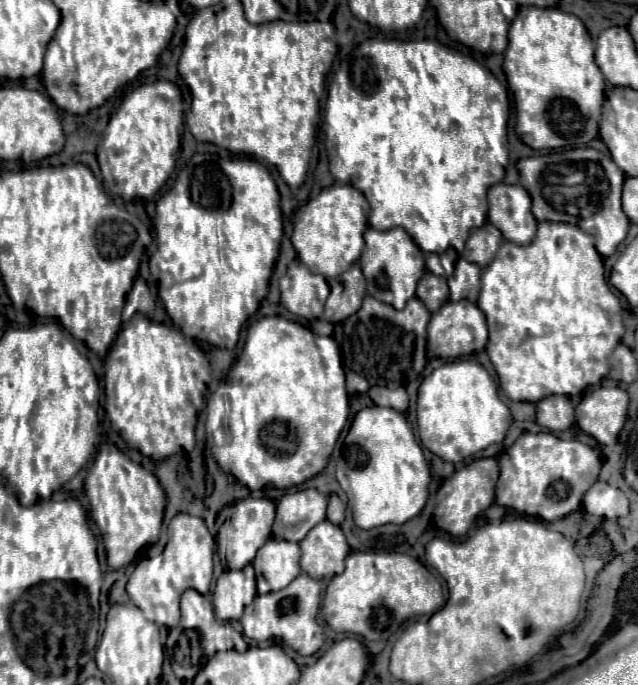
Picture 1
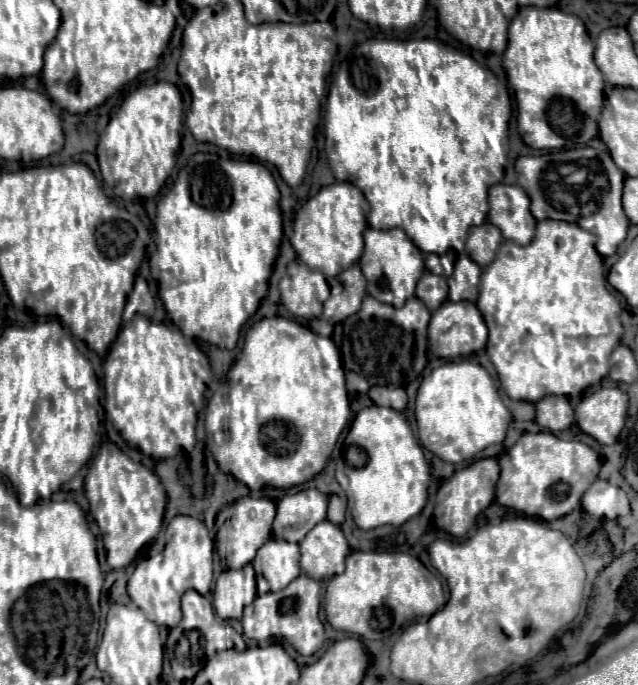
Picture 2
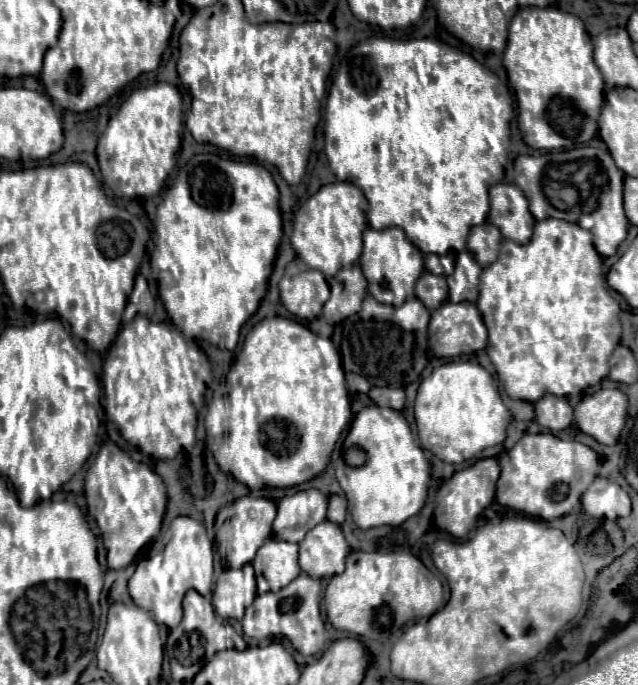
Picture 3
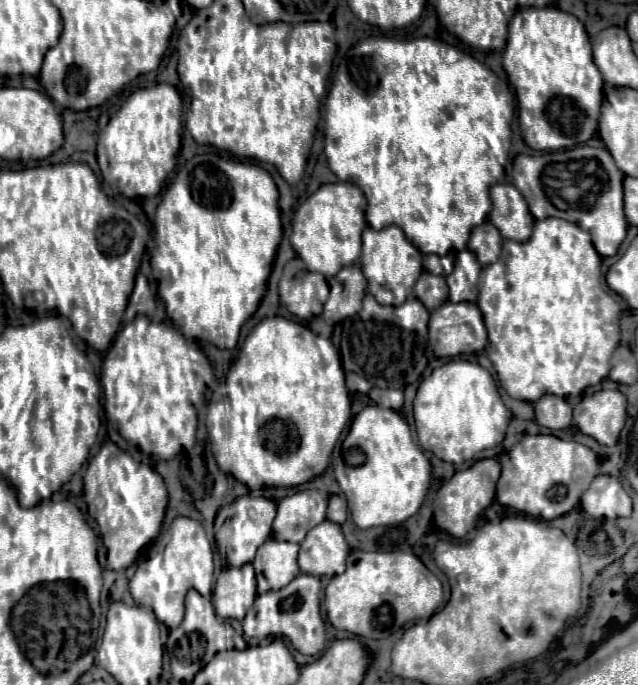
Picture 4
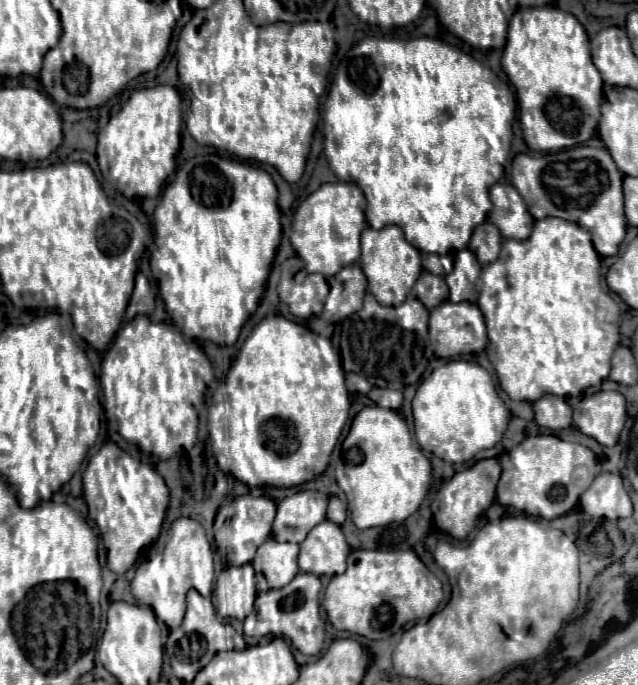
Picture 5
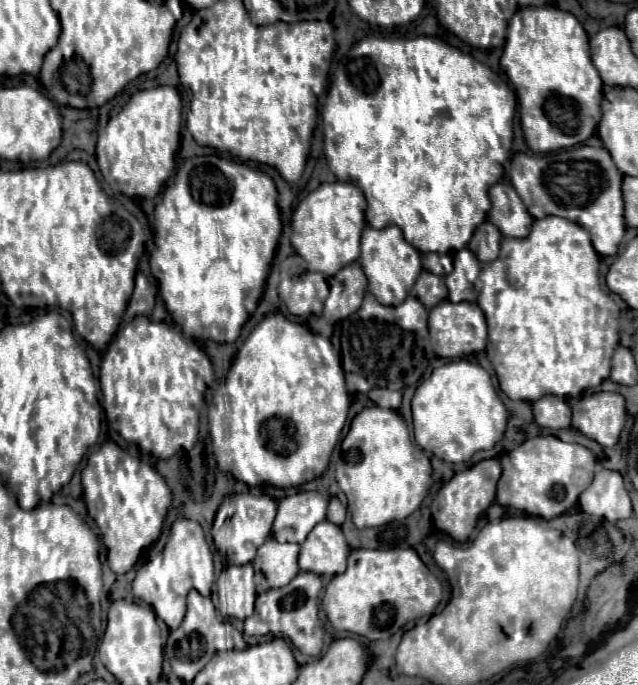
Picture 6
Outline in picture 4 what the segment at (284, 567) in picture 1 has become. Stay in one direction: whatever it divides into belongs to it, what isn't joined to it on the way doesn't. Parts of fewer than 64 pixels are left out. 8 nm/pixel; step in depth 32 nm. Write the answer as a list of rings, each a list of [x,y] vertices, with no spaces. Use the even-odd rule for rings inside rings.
[[[266,540],[258,548],[258,556],[264,564],[264,576],[272,590],[280,590],[290,584],[298,574],[298,544],[280,542],[280,540]]]

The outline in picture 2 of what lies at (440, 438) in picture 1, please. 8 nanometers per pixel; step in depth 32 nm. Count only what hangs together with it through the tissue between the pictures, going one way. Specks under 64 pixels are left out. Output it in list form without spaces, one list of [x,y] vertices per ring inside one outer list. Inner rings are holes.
[[[470,360],[446,362],[422,380],[416,398],[420,445],[444,462],[464,462],[490,444],[500,444],[512,422],[510,410],[498,396],[490,374]]]

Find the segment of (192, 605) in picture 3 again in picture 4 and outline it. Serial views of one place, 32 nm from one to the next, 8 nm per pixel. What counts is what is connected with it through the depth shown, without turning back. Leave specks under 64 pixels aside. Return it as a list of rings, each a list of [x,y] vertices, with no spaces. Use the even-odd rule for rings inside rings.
[[[190,590],[186,594],[186,614],[182,620],[182,628],[190,632],[202,632],[206,626],[216,622],[216,614],[212,608],[212,602],[204,596],[200,596],[196,590]]]

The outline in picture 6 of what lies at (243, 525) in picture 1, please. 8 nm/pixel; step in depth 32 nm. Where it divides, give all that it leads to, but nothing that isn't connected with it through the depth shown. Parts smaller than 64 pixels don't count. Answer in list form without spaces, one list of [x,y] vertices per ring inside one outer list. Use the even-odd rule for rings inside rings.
[[[238,494],[226,498],[216,513],[211,530],[216,549],[226,554],[230,564],[240,566],[252,562],[260,544],[264,544],[264,540],[270,536],[274,516],[276,516],[276,502],[270,496]]]

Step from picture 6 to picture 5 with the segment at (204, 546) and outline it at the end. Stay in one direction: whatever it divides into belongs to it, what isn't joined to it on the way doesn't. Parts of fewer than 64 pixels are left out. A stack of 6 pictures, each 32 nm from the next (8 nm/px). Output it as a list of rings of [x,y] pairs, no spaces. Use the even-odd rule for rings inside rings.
[[[178,518],[172,522],[172,528],[170,528],[170,540],[164,548],[164,562],[162,562],[162,556],[142,562],[136,568],[130,588],[132,588],[132,596],[136,598],[136,602],[150,606],[156,618],[160,618],[168,628],[174,630],[180,626],[184,618],[186,592],[190,588],[196,588],[202,596],[210,598],[212,582],[214,582],[212,548],[210,548],[210,542],[206,540],[204,528],[200,526],[200,522],[192,518]]]

